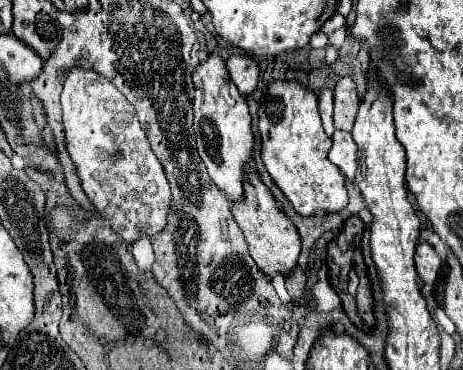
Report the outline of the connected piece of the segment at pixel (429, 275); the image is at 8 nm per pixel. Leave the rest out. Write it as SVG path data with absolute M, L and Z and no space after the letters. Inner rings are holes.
M420 243L416 247L416 271L426 285L435 285L442 266L443 261L432 245Z

